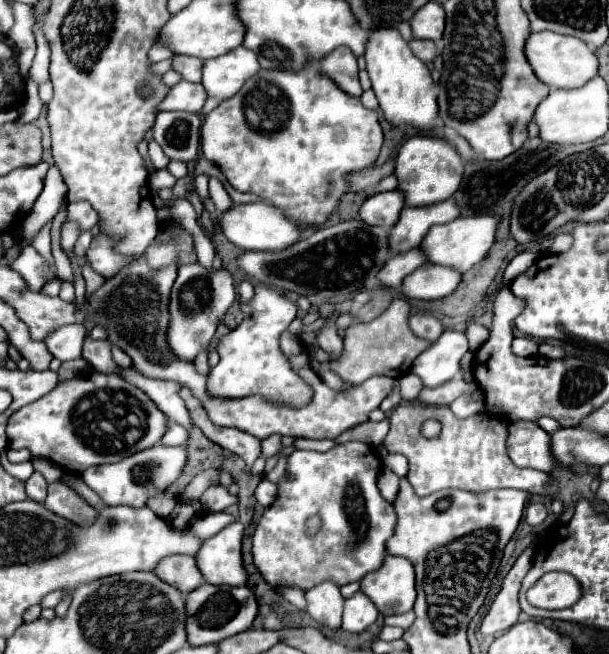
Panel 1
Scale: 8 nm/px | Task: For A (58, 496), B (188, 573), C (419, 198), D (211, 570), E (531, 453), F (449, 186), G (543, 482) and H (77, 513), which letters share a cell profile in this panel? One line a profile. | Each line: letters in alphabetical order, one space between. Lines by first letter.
A H
B
C F
D
E
G

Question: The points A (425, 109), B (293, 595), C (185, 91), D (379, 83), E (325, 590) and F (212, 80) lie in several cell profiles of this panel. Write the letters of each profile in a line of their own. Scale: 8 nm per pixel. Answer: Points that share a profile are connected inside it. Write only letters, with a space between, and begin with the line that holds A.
A D
B
C
E
F

